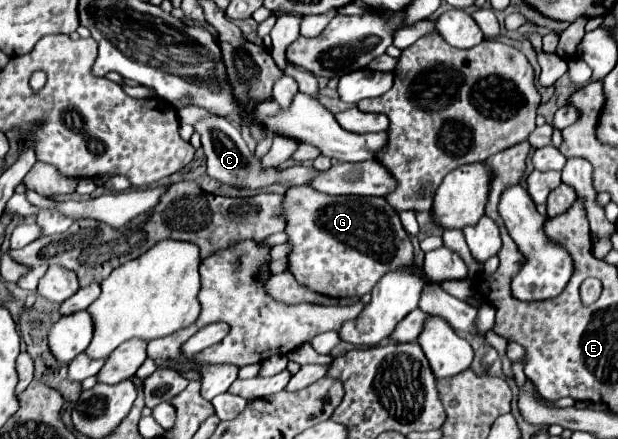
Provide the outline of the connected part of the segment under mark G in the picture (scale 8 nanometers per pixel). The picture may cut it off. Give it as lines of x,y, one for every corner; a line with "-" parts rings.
290,187
284,195
284,221
286,221
286,229
284,233
288,235
288,245
292,247
290,253
288,253
288,269
292,271
292,275
296,275
296,281
302,285
302,287
308,287
310,291
316,291
320,295
326,295
326,297
336,297
336,299
342,299
342,297
362,297
366,293
370,293
374,289
374,285
380,281
380,275
400,267
400,265
412,265
414,263
414,253
412,253
412,243
410,243
410,237
408,233
404,231
402,223
400,223
400,217
398,217
398,211
392,209
392,205
386,201
386,199
380,199
380,197
346,197
346,195
324,195
312,187

